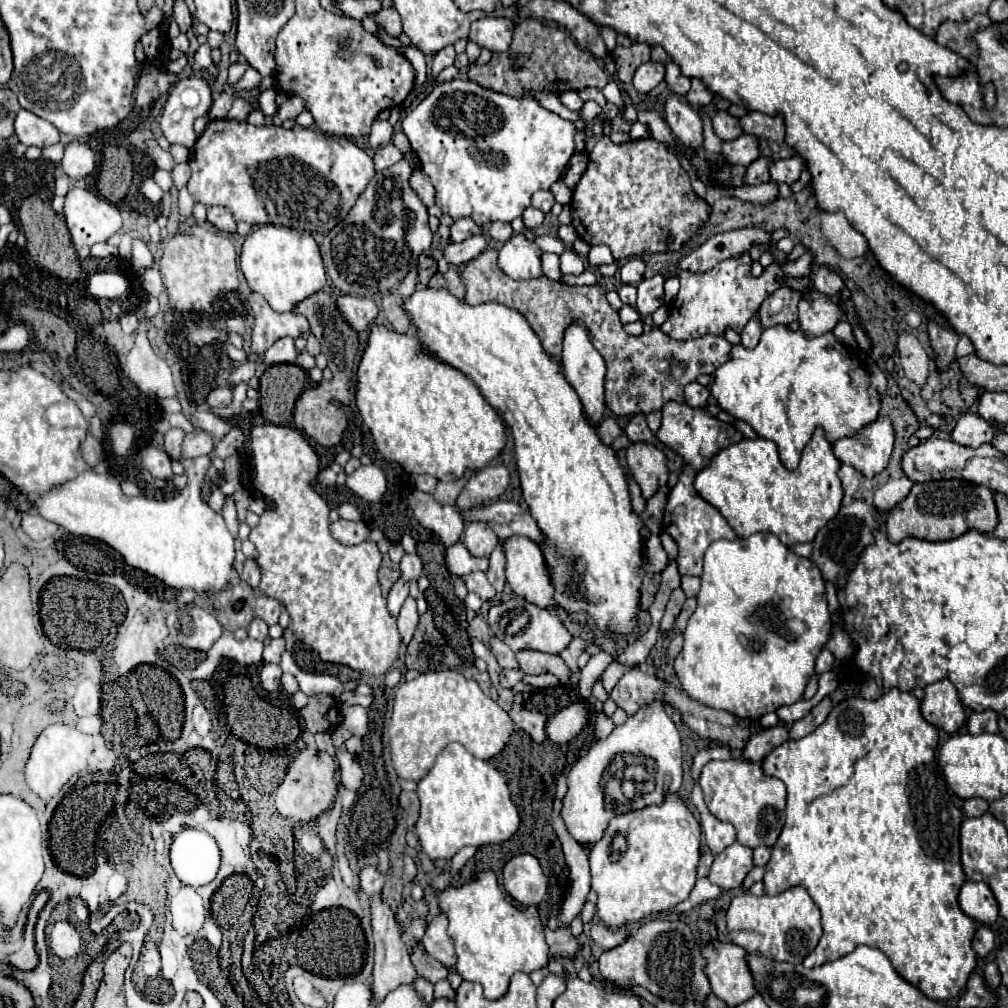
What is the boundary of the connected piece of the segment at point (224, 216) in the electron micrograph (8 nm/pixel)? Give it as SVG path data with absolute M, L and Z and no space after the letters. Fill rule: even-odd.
M220 205L208 209L208 221L212 225L216 225L218 229L222 229L222 231L228 231L228 233L234 233L236 231L236 221L234 221L232 213L228 209L220 207Z

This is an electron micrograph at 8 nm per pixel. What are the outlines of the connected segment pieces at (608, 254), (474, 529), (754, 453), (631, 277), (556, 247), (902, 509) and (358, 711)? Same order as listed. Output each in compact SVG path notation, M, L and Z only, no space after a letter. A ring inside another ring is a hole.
M592 245L590 253L588 253L588 263L592 267L598 267L602 263L614 263L612 251L608 249L608 245Z
M470 523L464 531L464 545L474 557L488 559L498 545L498 537L486 523Z
M818 427L812 435L812 439L808 441L800 465L794 471L788 471L780 459L778 459L778 451L776 451L776 443L770 439L742 439L726 449L722 449L706 469L702 469L696 475L694 481L694 489L698 491L698 495L708 501L712 507L716 507L722 517L728 521L728 525L736 531L738 537L750 537L754 533L772 533L776 535L784 545L792 547L794 543L810 543L816 533L832 519L836 517L836 513L840 511L842 505L842 497L844 497L844 489L842 489L842 481L838 477L842 463L836 459L836 455L832 453L832 445L824 435L824 429Z
M630 257L622 263L622 283L640 283L644 275L644 259L642 257Z
M537 236L535 242L542 251L556 253L557 255L561 255L565 250L564 243L558 237Z
M964 479L914 483L908 497L888 513L888 519L886 519L888 539L892 543L898 543L904 537L944 541L944 539L960 537L968 529L976 529L980 533L992 533L998 525L998 511L996 511L994 495L996 493L992 489L964 481Z
M350 705L350 707L342 707L340 711L340 725L346 727L352 735L356 737L364 737L368 733L368 711L360 705Z

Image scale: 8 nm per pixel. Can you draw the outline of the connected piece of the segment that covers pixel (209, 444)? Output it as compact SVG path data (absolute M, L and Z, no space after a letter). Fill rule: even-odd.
M194 431L184 437L182 445L182 457L200 457L200 455L210 455L214 449L214 439L206 431Z

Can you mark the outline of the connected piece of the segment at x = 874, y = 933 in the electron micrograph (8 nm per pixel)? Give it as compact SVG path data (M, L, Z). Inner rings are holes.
M892 687L888 693L884 693L876 701L864 701L856 697L848 697L846 701L838 703L832 707L828 719L810 735L798 739L798 741L786 741L784 745L776 747L772 753L768 753L762 761L764 773L778 777L784 781L786 791L788 791L788 807L786 807L786 823L784 829L772 847L772 857L766 863L766 873L764 873L764 889L768 895L780 895L788 891L790 887L802 885L808 889L810 897L818 905L822 913L822 929L824 935L816 949L804 959L806 967L816 967L834 959L840 959L848 953L852 953L858 945L868 945L876 947L886 953L894 969L914 987L918 987L926 997L934 1001L946 1001L958 997L966 983L968 977L972 975L976 967L976 953L972 949L972 937L976 933L976 923L970 919L958 905L958 891L966 881L962 861L960 861L960 825L962 825L962 811L952 803L952 797L948 793L944 775L940 767L936 765L936 745L938 745L938 731L934 725L924 721L920 715L920 701L908 693ZM910 773L918 773L918 781L910 779Z

